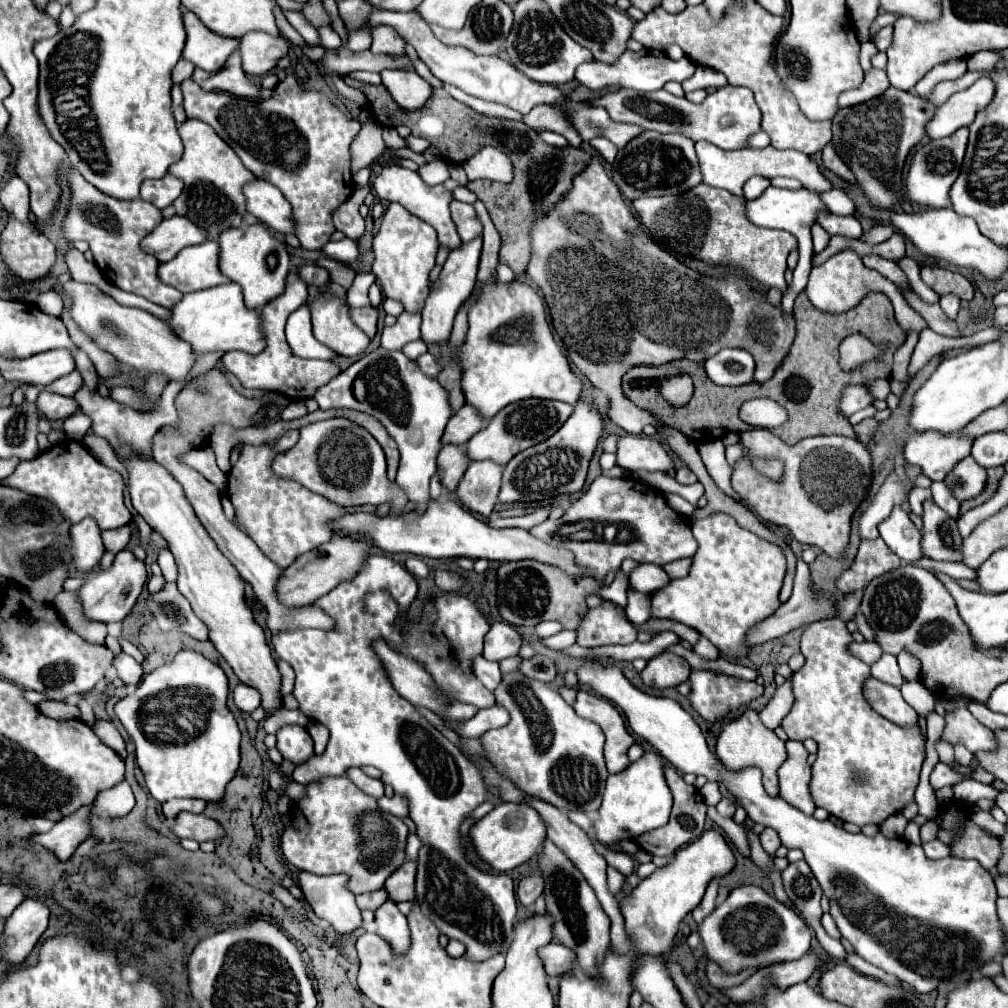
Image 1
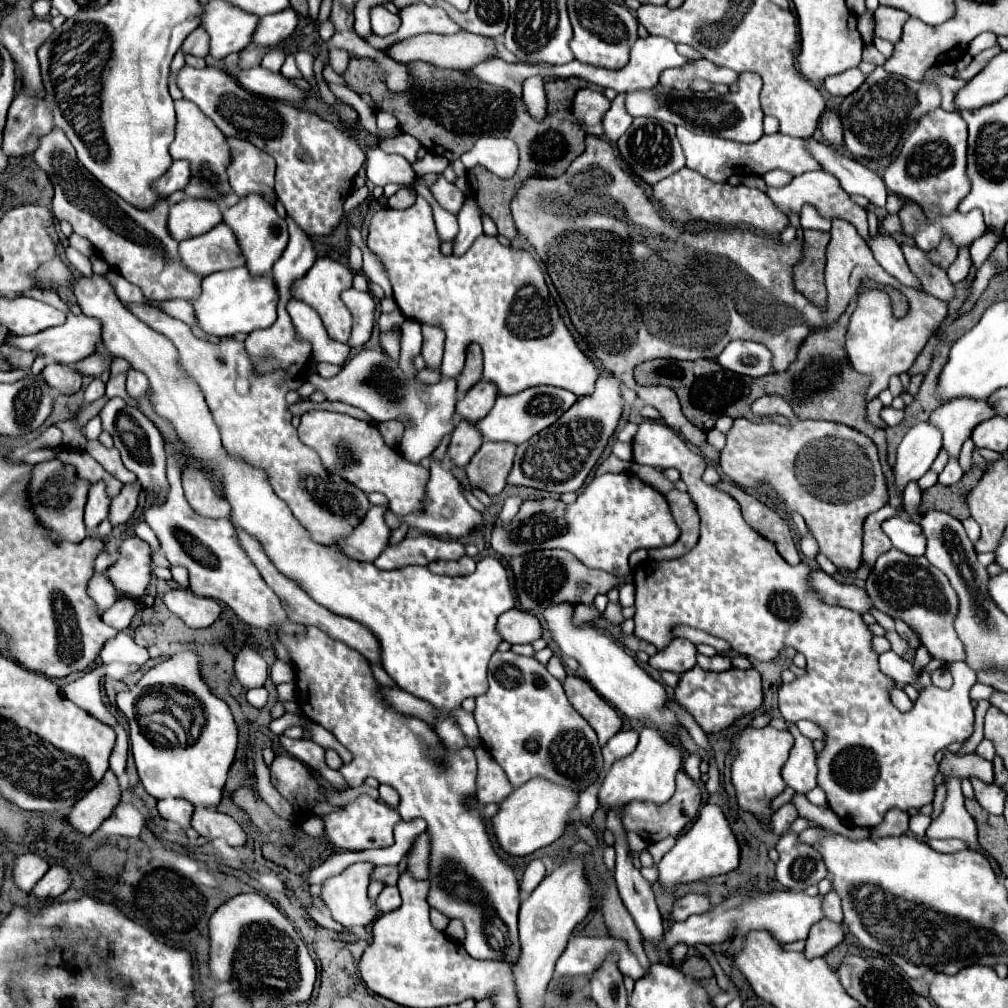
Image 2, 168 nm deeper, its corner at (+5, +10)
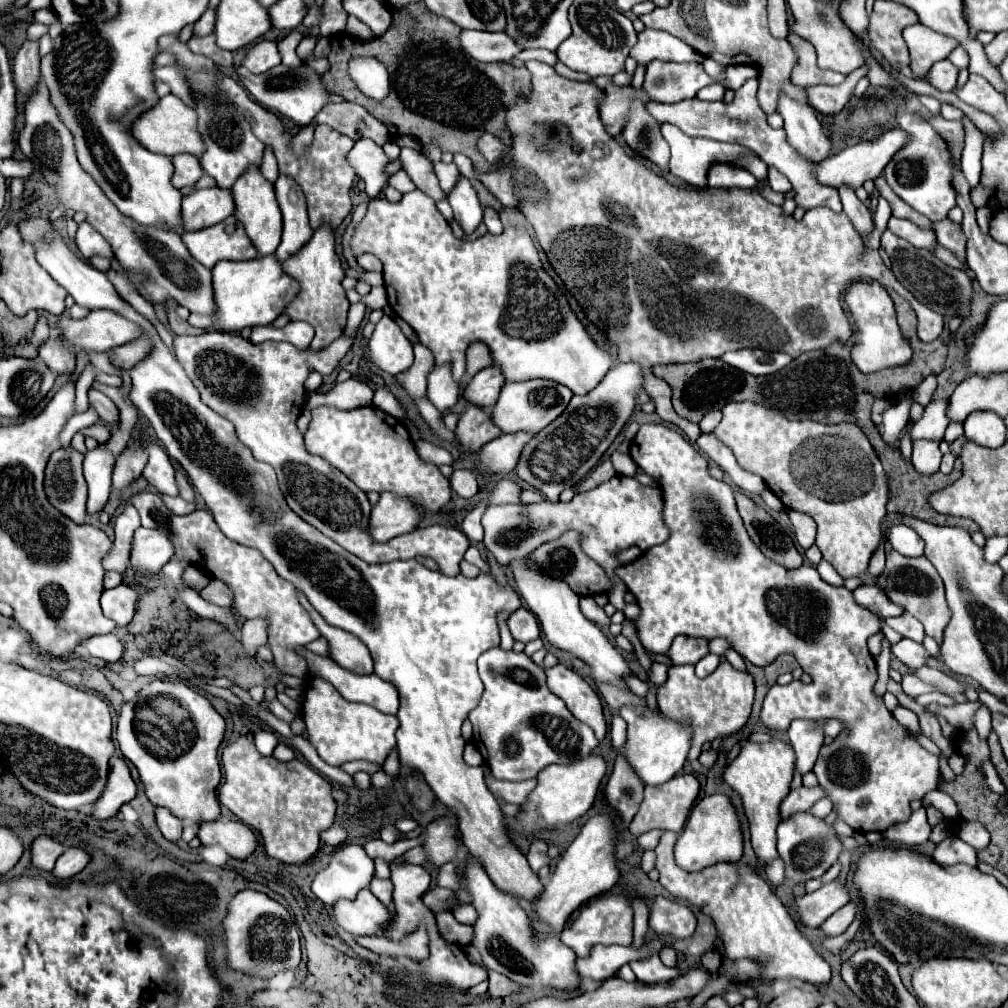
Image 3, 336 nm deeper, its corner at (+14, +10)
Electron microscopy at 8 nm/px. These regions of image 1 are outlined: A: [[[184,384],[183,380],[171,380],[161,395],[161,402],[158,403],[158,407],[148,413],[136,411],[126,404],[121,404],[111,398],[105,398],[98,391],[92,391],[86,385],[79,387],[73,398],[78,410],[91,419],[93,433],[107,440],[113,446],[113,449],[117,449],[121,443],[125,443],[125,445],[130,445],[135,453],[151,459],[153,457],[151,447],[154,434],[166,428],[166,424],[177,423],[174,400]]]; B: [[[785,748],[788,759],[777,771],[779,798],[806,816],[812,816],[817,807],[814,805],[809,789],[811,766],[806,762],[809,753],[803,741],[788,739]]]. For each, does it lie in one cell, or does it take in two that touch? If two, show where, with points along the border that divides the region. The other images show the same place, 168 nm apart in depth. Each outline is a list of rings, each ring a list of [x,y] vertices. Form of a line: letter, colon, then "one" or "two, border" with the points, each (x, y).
A: one
B: one

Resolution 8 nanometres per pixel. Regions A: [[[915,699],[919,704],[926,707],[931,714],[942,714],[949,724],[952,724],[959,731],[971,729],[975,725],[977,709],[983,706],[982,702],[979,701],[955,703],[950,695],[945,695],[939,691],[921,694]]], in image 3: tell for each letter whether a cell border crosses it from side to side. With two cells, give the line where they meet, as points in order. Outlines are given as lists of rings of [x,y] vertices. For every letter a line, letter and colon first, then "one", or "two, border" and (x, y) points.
A: two, border (954, 703), (943, 705), (934, 702), (925, 706)

